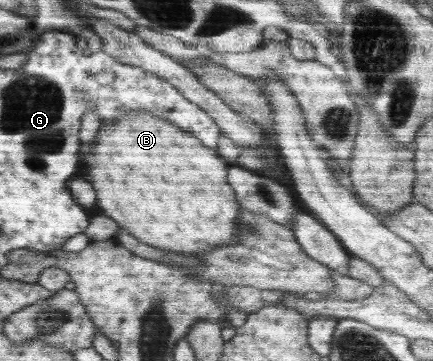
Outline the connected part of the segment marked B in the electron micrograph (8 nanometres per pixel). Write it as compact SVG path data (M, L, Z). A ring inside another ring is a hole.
M147 111L141 114L129 112L121 115L119 122L99 128L93 154L83 160L87 160L83 164L87 166L89 182L97 192L97 204L139 242L166 251L199 256L238 241L236 220L240 205L226 179L230 164L216 149L203 146L191 132L185 132Z

